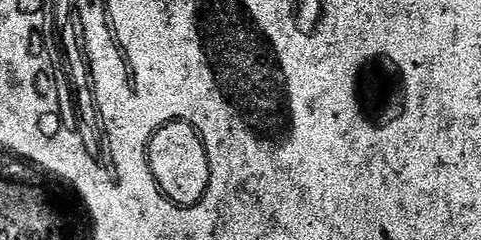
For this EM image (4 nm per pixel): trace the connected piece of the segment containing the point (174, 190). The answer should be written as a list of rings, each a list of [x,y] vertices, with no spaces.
[[[166,123],[164,127],[158,128],[148,138],[147,141],[147,160],[151,176],[157,181],[157,185],[163,191],[163,196],[177,204],[178,207],[192,207],[197,205],[205,197],[207,186],[213,181],[213,159],[207,156],[207,147],[203,144],[200,132],[188,123]]]

